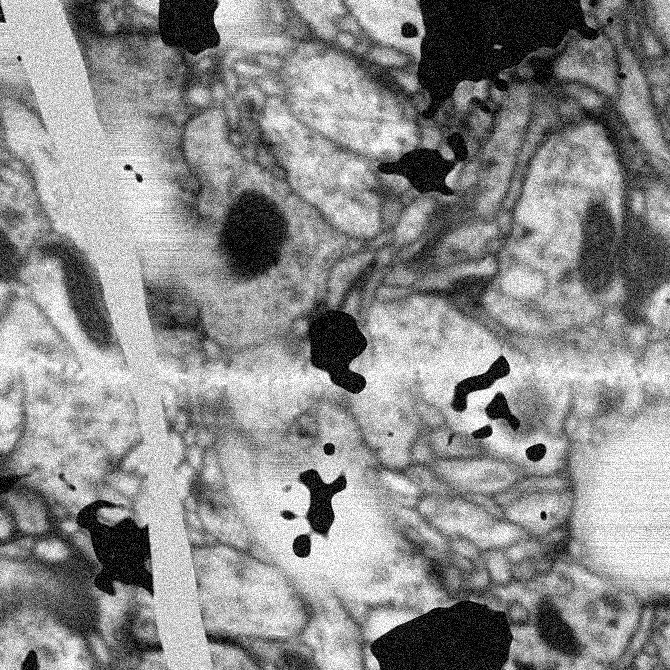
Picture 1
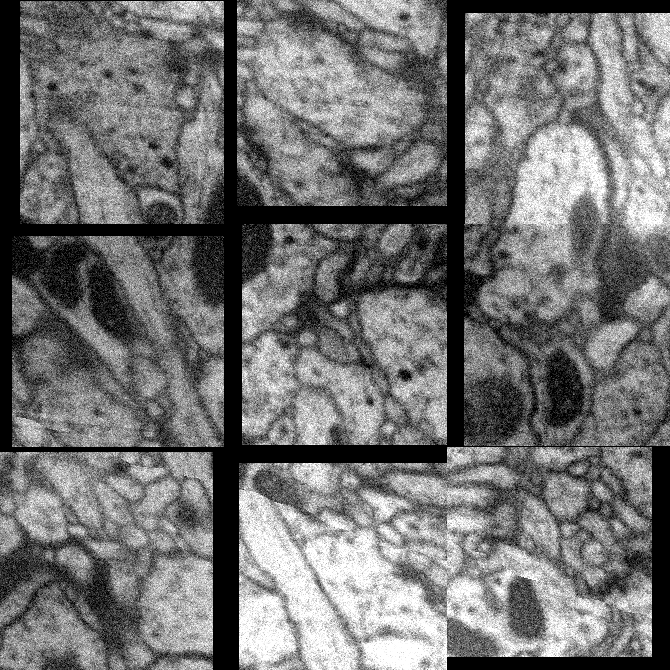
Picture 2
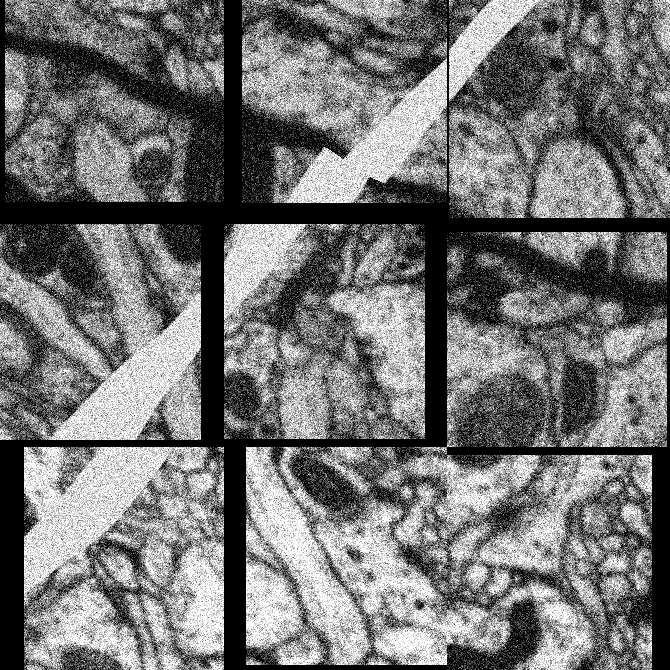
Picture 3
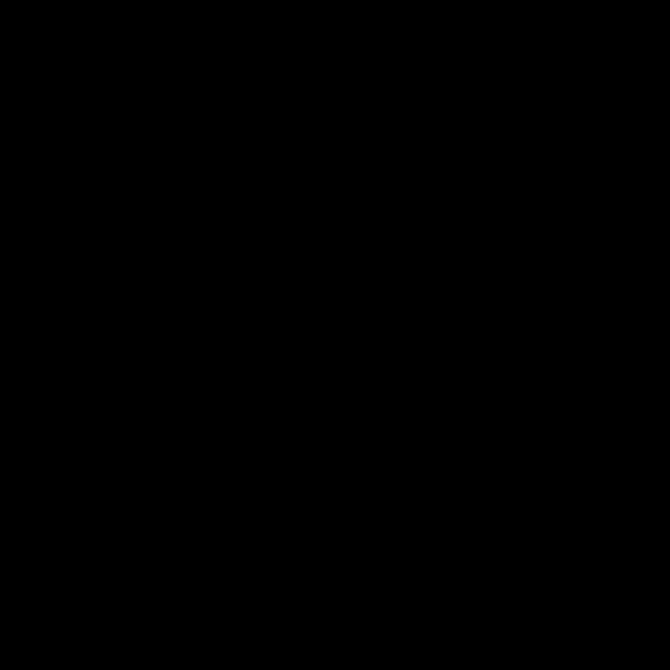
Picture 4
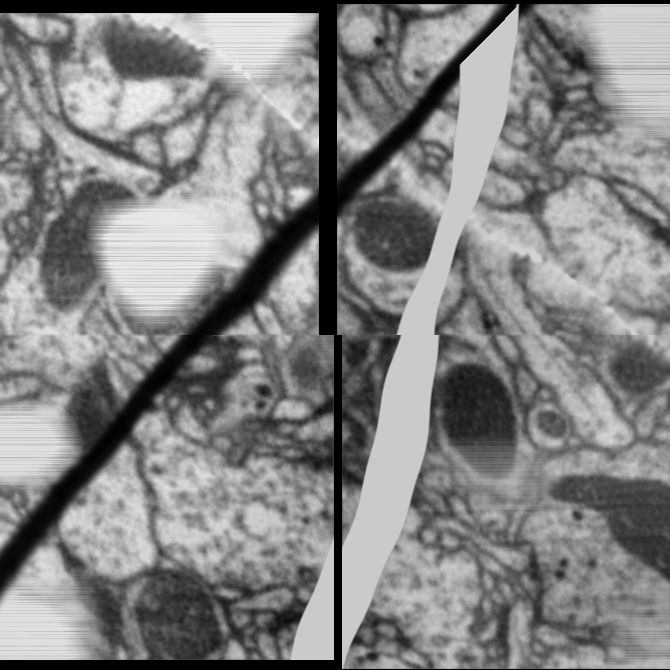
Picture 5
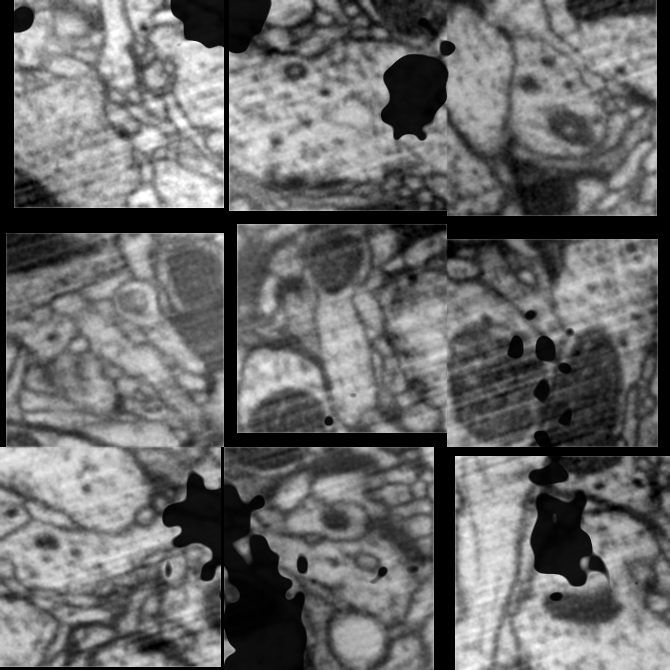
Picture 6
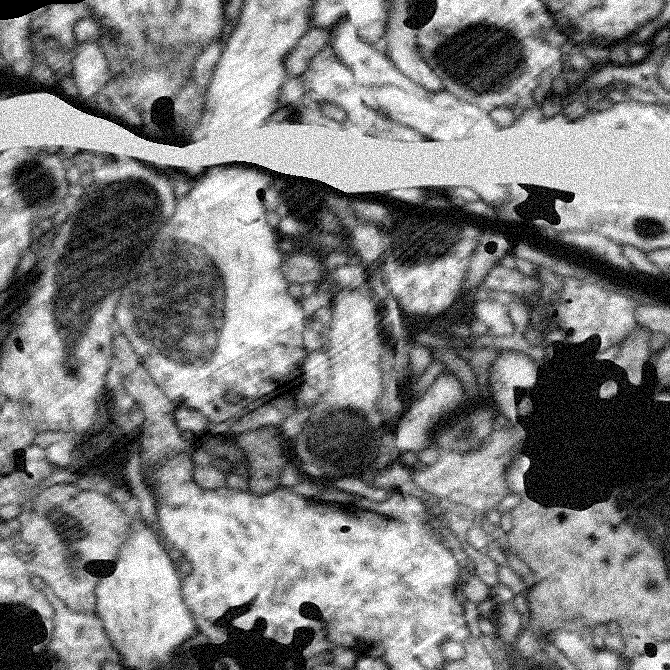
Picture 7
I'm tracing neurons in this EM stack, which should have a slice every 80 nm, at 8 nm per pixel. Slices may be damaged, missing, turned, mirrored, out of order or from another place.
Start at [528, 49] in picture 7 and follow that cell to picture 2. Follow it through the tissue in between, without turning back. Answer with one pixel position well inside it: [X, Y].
[187, 606]

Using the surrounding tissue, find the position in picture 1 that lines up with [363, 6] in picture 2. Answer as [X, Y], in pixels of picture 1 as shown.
[381, 22]

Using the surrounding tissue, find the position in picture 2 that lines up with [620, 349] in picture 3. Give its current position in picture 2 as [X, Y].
[596, 345]

